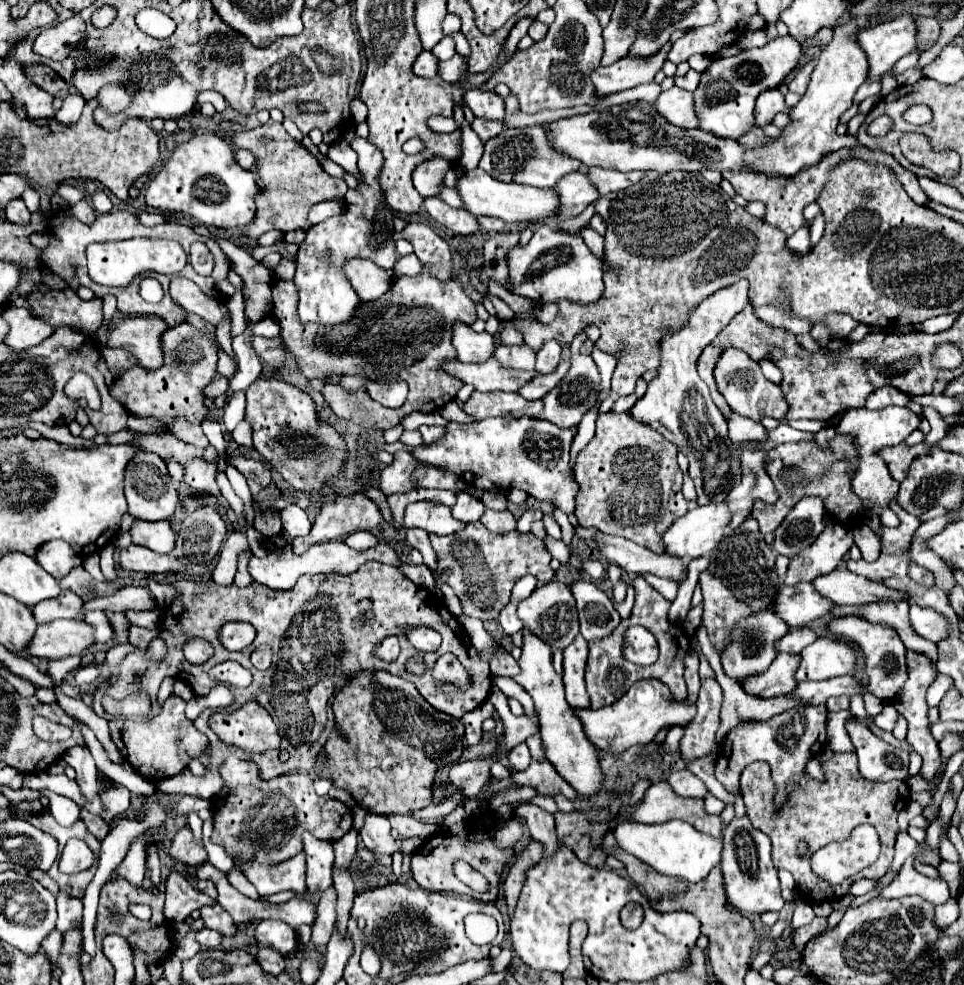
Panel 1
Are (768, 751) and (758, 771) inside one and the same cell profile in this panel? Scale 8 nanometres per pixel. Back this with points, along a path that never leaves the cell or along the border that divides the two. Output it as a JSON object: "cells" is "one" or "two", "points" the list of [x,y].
{"cells":"two","points":[[742,795],[740,777],[743,770],[753,762],[766,762],[769,765],[771,778],[775,785],[775,807]]}

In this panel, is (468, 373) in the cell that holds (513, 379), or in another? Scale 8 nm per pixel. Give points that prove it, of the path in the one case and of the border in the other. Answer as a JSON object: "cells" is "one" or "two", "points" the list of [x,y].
{"cells":"one","points":[[491,381]]}

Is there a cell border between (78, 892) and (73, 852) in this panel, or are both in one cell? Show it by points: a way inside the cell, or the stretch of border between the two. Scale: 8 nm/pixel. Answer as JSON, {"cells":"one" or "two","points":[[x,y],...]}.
{"cells":"two","points":[[59,858],[59,869],[61,872],[65,874],[78,874],[79,872],[86,870],[87,867],[91,867],[96,861]]}

